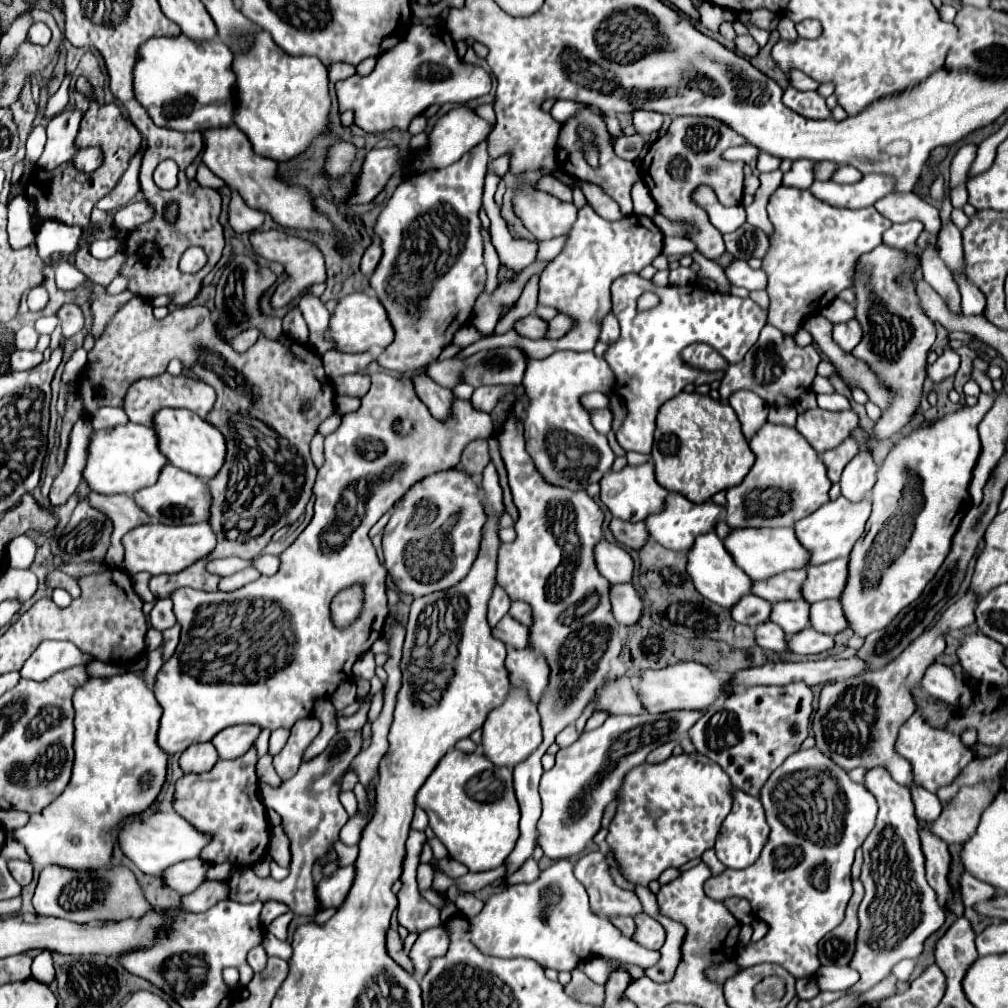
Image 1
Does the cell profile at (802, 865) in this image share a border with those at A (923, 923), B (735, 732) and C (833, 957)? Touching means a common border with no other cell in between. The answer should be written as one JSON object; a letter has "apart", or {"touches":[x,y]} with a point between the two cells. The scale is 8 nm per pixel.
{"A":{"touches":[876,812]},"B":{"touches":[775,769]},"C":{"touches":[836,925]}}

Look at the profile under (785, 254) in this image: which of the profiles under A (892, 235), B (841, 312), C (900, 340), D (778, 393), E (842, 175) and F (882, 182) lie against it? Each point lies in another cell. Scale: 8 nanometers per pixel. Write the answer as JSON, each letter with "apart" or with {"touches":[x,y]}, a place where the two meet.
{"A":{"touches":[885,231]},"B":{"touches":[827,305]},"C":{"touches":[856,261]},"D":{"touches":[778,329]},"E":"apart","F":{"touches":[837,205]}}

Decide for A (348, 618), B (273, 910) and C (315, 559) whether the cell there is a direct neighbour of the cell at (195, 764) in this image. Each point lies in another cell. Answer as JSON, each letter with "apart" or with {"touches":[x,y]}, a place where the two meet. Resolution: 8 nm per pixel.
{"A":"apart","B":"apart","C":{"touches":[196,743]}}

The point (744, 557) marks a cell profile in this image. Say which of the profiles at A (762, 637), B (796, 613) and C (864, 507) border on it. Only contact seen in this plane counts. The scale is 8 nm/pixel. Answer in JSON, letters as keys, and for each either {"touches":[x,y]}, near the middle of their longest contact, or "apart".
{"A":"apart","B":"apart","C":{"touches":[803,545]}}

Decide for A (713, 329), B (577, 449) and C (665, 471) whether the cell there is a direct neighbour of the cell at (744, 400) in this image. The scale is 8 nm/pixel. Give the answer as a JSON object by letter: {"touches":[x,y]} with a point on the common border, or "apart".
{"A":"apart","B":"apart","C":{"touches":[738,420]}}

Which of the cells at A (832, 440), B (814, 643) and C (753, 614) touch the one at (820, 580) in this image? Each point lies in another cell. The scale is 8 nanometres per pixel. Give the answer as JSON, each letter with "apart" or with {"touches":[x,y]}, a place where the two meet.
{"A":"apart","B":"apart","C":"apart"}

